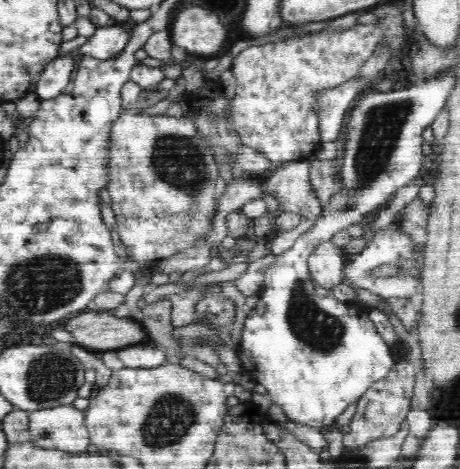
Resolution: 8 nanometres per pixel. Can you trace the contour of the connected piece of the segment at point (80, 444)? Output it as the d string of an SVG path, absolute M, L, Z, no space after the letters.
M72 404L30 413L29 433L33 445L43 449L85 451L89 447L86 411Z

